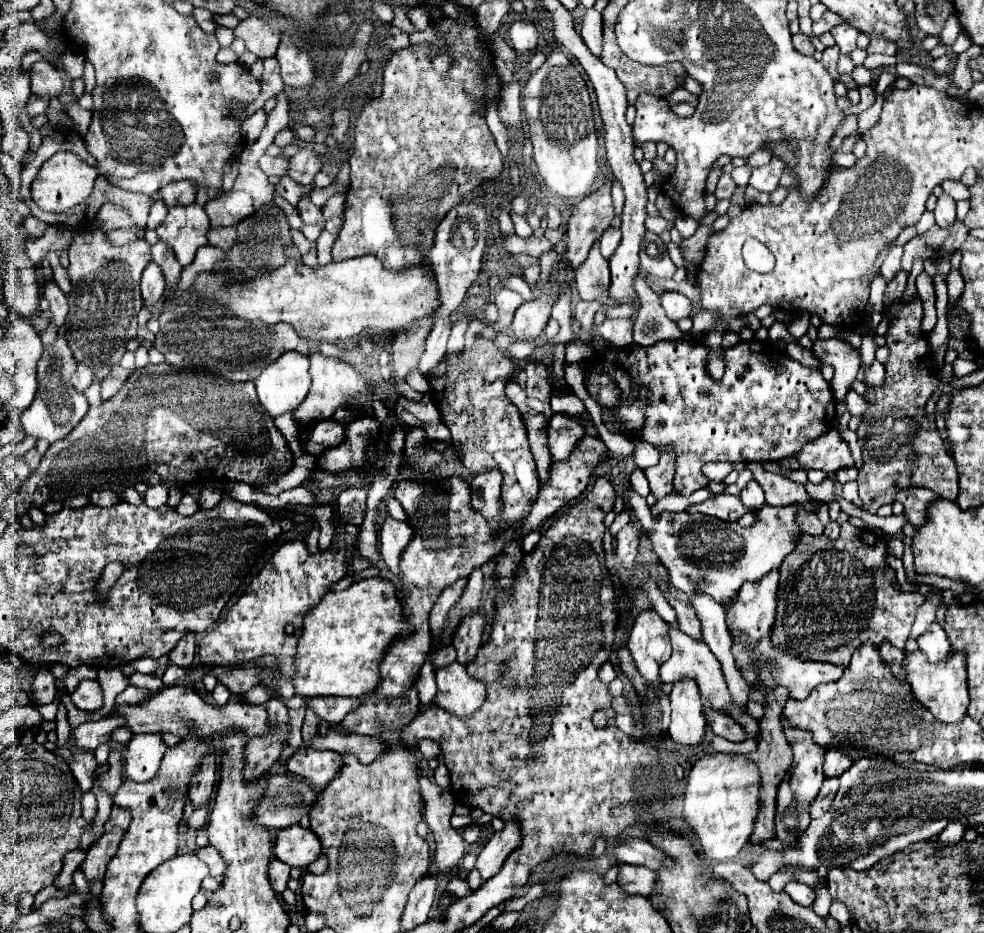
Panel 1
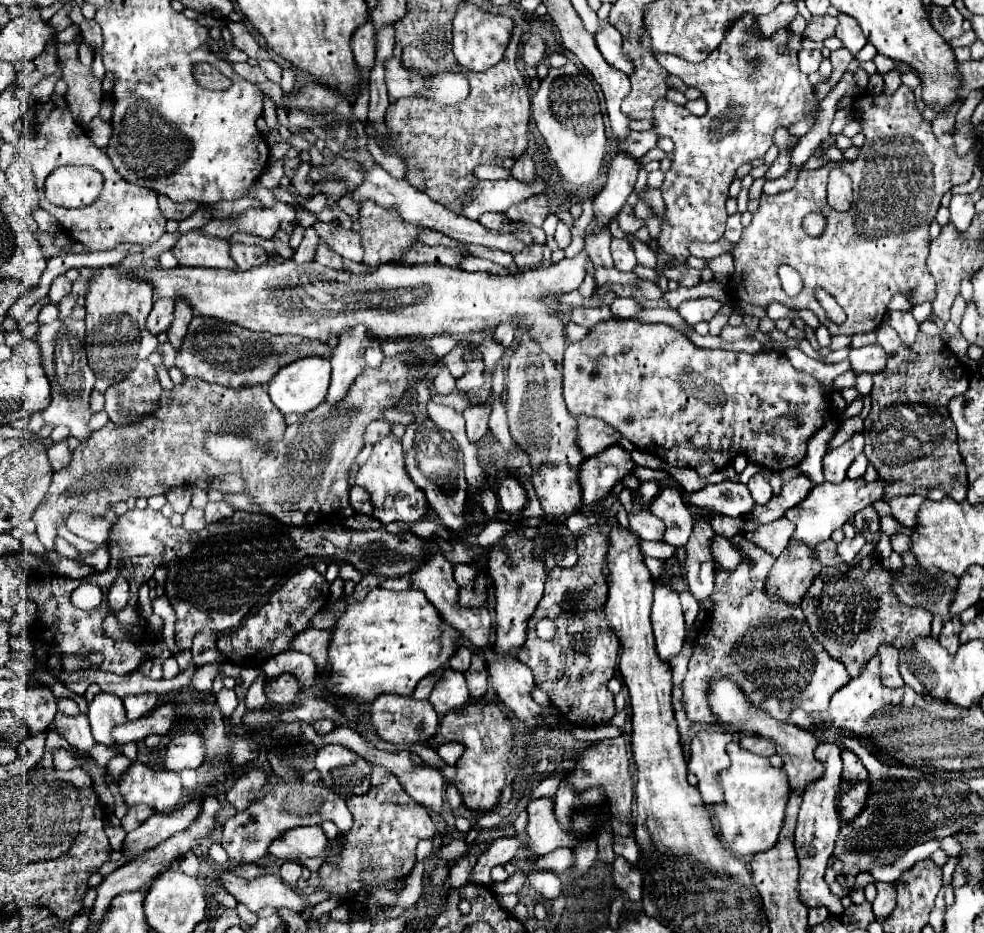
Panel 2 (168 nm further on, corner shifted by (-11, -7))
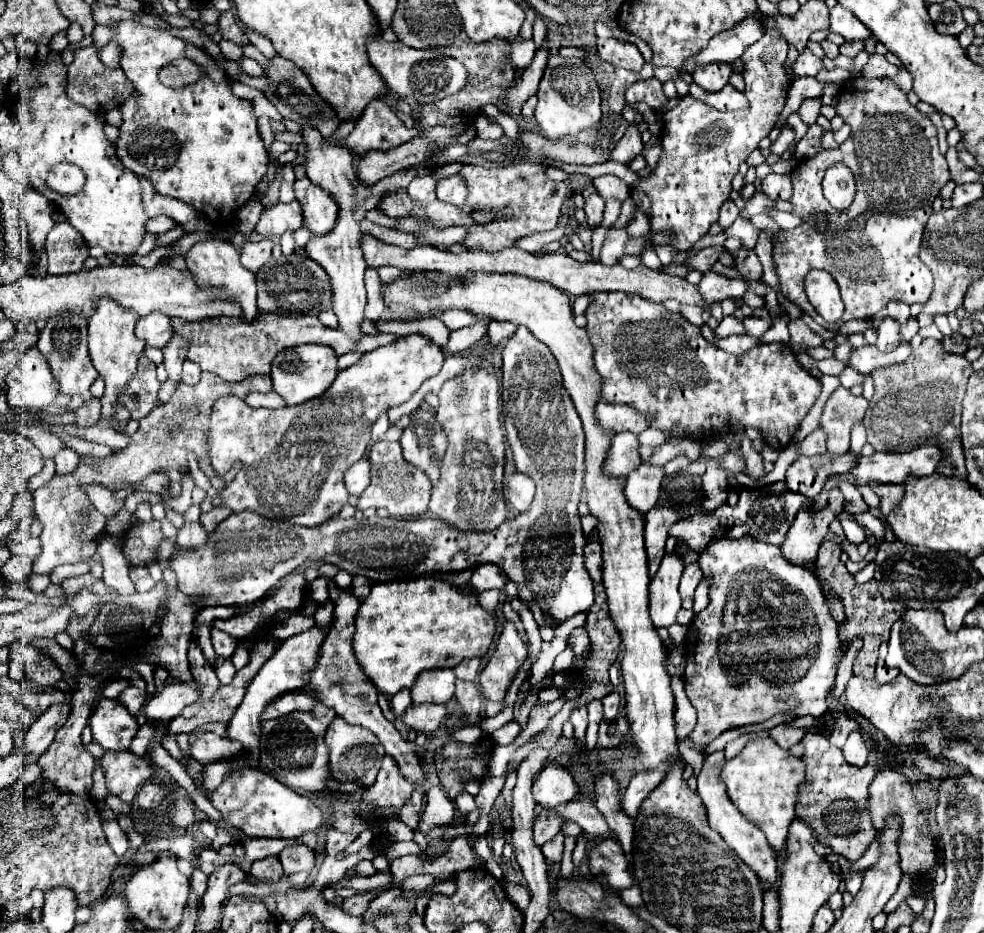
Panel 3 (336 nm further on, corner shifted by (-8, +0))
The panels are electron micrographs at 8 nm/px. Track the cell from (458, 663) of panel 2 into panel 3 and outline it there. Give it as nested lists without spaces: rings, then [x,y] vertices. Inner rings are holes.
[[[472,657],[468,661],[460,661],[460,665],[454,667],[454,675],[462,681],[476,681],[478,679],[478,669],[480,669],[480,659]]]

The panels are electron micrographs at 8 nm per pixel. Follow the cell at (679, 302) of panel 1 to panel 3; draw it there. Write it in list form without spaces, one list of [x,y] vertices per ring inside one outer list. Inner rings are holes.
[[[706,271],[702,275],[702,281],[698,283],[698,293],[704,303],[718,303],[726,297],[738,299],[746,293],[748,285],[744,279],[726,279],[714,271]]]

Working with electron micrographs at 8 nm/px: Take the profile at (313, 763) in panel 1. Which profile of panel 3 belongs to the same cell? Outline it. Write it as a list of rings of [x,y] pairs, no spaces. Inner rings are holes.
[[[336,717],[326,733],[324,743],[328,747],[328,757],[330,757],[328,769],[330,769],[332,777],[336,777],[338,781],[348,781],[352,785],[360,785],[362,789],[368,789],[374,783],[380,763],[382,763],[382,757],[386,753],[372,731],[366,731],[364,727],[358,727],[358,725],[350,725],[344,719]]]

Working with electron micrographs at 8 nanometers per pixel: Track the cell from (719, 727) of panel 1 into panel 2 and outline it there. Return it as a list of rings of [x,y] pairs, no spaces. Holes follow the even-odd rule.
[[[745,736],[741,742],[741,748],[759,754],[759,756],[773,756],[775,754],[775,742],[767,740],[765,736]]]

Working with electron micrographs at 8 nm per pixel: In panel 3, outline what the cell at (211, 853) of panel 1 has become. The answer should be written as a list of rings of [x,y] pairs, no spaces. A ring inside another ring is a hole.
[[[278,857],[258,859],[250,867],[250,875],[260,877],[260,879],[274,879],[274,877],[280,877],[280,873],[282,873],[282,865],[280,865]]]

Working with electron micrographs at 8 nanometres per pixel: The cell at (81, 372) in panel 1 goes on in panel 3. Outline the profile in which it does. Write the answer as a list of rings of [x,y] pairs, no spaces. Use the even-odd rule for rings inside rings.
[[[92,397],[76,411],[76,425],[78,427],[92,427],[100,419],[100,399]]]

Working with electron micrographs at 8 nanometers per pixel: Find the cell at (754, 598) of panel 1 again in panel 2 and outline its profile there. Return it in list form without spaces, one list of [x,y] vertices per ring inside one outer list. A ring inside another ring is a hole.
[[[791,540],[771,568],[767,596],[777,596],[777,600],[799,604],[819,572],[821,562],[817,560],[815,552],[799,540]]]

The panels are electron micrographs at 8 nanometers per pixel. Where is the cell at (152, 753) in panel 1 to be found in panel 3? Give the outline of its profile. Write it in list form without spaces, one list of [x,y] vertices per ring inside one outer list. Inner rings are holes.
[[[202,733],[196,737],[196,741],[190,745],[188,755],[192,759],[196,759],[198,763],[206,765],[218,759],[226,759],[226,757],[234,757],[240,753],[240,745],[236,741],[218,737],[216,733]]]

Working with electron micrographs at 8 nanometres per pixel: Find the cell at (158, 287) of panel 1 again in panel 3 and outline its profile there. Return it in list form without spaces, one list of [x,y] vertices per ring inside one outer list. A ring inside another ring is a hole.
[[[150,313],[148,317],[142,317],[136,325],[136,337],[146,341],[150,347],[164,347],[172,337],[170,319],[162,313]]]

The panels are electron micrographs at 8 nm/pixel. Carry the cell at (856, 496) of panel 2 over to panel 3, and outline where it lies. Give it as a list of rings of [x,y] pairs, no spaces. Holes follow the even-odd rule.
[[[924,445],[920,449],[912,449],[908,453],[874,453],[872,457],[860,457],[856,467],[850,469],[848,473],[842,473],[842,475],[832,475],[828,477],[828,481],[824,483],[822,491],[814,497],[812,501],[812,511],[820,511],[824,509],[824,505],[828,505],[828,495],[832,489],[836,489],[840,483],[852,483],[856,487],[860,485],[872,485],[872,483],[880,483],[880,485],[886,485],[886,483],[894,483],[894,485],[904,485],[904,481],[908,477],[924,477],[924,475],[932,475],[934,473],[934,467],[936,463],[940,461],[940,451],[938,447],[934,445]]]

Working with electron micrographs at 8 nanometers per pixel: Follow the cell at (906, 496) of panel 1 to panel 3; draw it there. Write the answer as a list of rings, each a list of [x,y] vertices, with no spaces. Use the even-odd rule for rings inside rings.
[[[872,485],[874,493],[882,501],[882,513],[888,515],[900,507],[900,501],[904,497],[904,487],[902,485]]]

